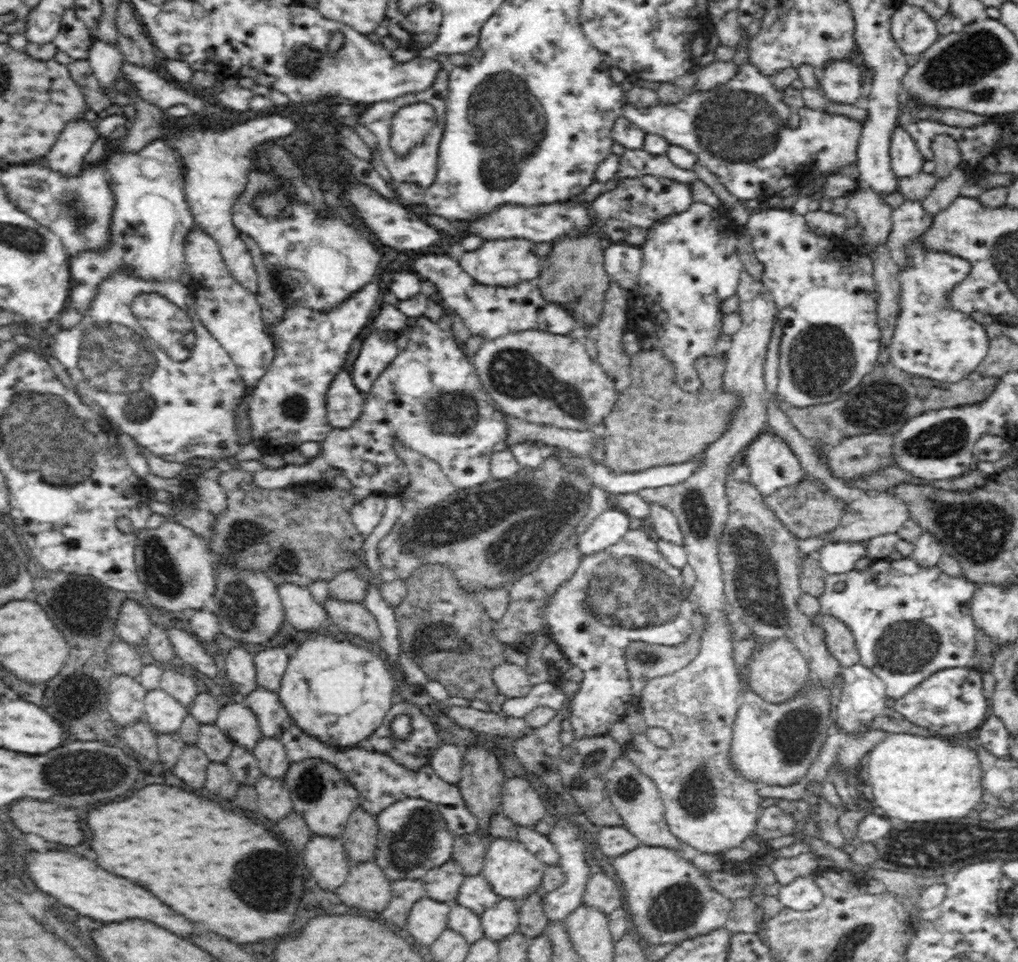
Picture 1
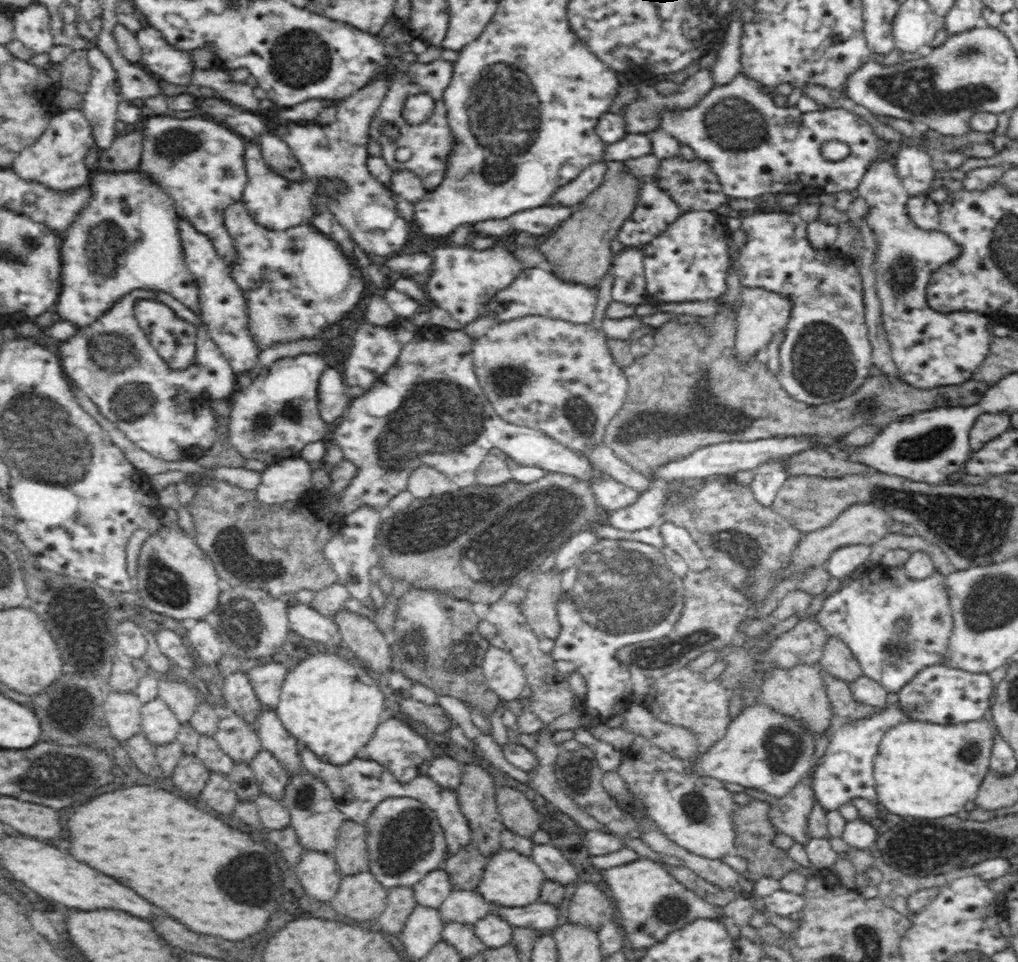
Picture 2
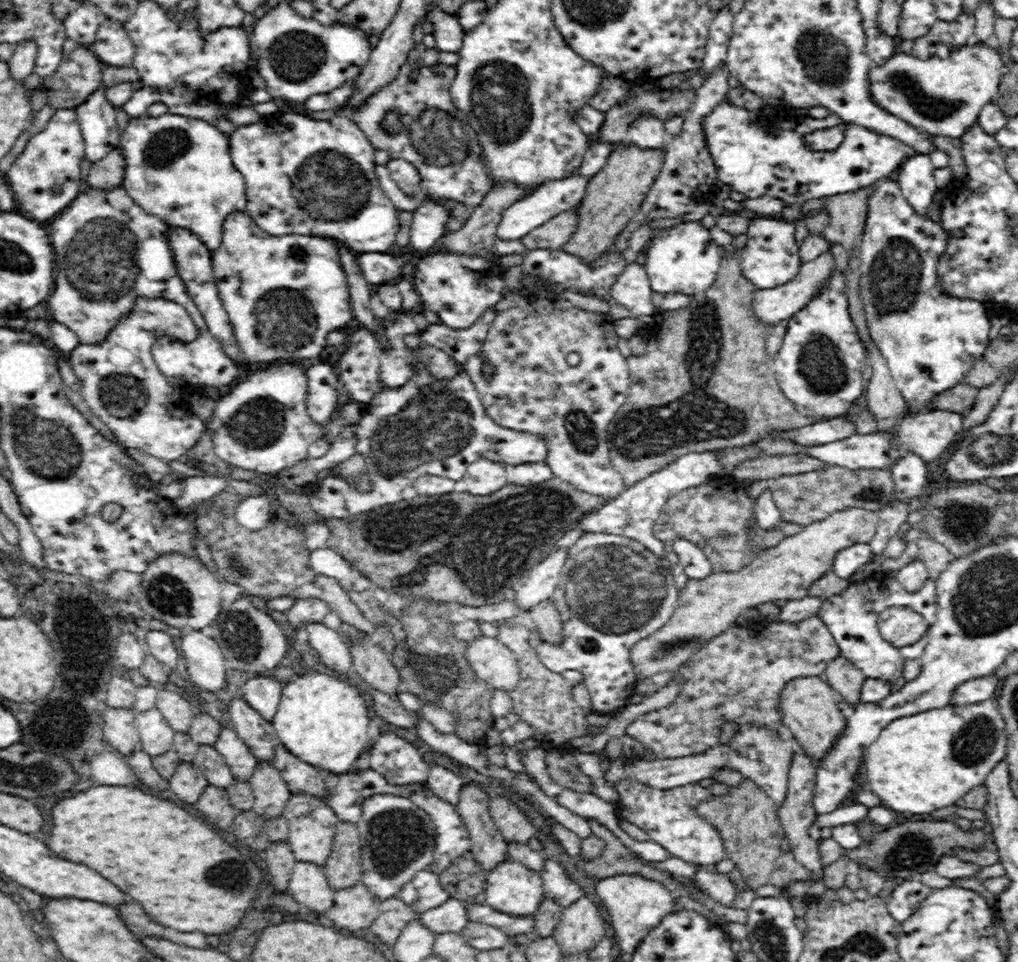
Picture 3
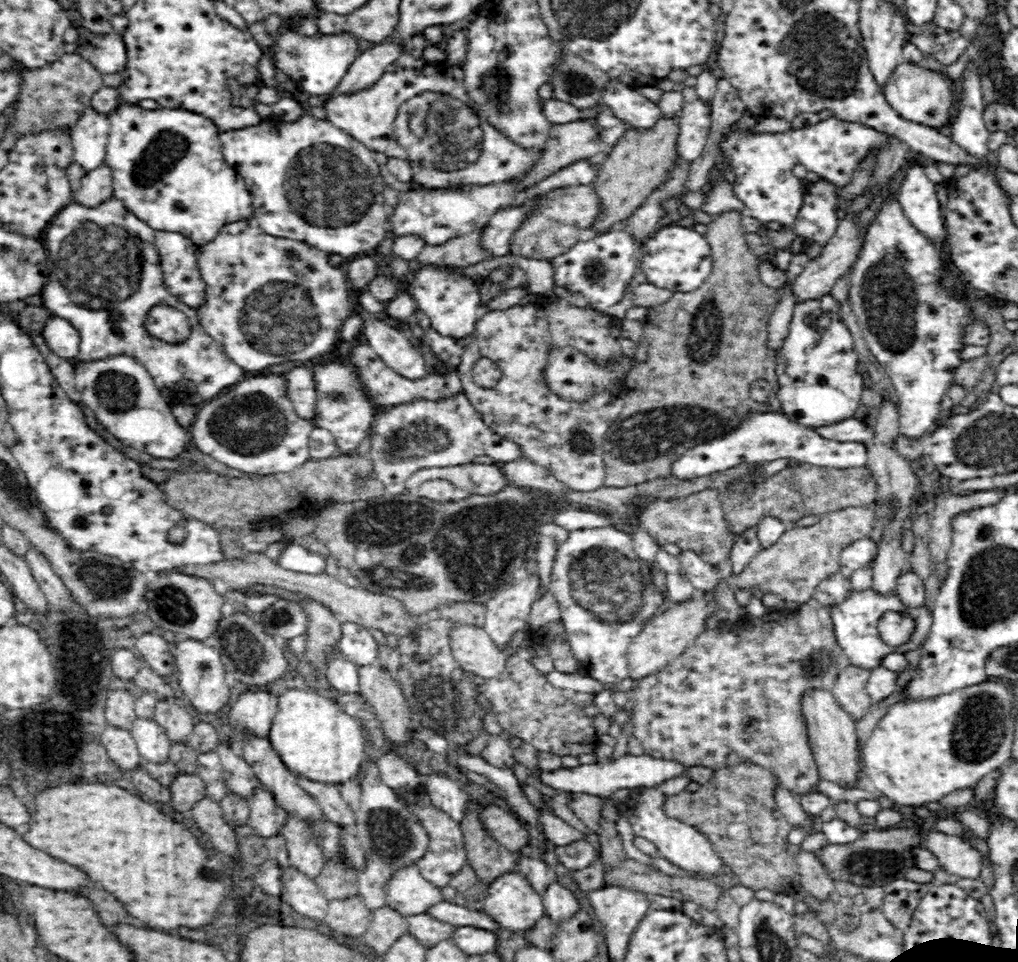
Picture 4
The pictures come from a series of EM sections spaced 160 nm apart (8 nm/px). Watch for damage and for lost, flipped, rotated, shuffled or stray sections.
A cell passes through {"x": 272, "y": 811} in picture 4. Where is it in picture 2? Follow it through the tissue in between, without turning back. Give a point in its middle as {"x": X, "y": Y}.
{"x": 272, "y": 778}

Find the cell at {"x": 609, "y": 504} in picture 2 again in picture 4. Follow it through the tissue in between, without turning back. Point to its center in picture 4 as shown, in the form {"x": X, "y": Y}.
{"x": 567, "y": 437}

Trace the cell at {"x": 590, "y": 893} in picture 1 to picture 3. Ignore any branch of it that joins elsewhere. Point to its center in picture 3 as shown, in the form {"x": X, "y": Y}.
{"x": 582, "y": 928}

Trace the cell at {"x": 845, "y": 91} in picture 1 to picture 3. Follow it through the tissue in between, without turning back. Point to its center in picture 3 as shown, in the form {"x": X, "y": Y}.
{"x": 944, "y": 97}

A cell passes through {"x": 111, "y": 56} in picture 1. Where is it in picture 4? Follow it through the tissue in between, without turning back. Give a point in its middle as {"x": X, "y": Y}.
{"x": 90, "y": 136}

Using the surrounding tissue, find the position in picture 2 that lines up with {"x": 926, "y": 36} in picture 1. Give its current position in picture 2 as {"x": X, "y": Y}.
{"x": 926, "y": 36}

